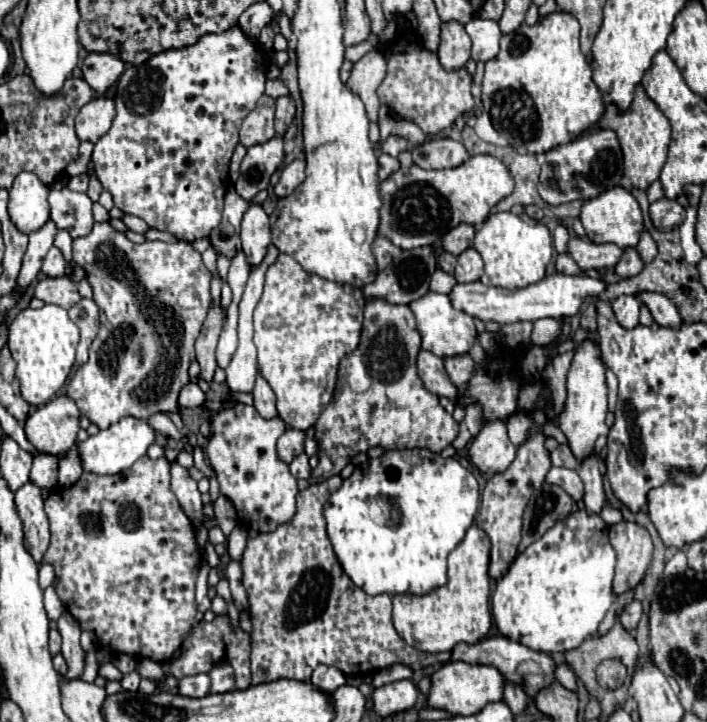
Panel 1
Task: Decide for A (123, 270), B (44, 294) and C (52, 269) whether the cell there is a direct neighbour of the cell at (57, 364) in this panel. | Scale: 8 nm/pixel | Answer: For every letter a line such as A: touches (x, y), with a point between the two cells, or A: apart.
A: touches (68, 379)
B: touches (57, 305)
C: apart

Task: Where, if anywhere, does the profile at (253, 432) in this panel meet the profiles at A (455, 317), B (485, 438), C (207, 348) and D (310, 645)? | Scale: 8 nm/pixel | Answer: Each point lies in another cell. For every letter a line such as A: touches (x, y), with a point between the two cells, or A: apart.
A: apart
B: apart
C: apart
D: touches (286, 521)

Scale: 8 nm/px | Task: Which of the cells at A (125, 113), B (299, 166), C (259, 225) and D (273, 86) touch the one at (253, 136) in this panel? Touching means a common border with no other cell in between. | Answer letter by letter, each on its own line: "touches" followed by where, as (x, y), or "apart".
A: touches (247, 115)
B: apart
C: apart
D: touches (269, 95)

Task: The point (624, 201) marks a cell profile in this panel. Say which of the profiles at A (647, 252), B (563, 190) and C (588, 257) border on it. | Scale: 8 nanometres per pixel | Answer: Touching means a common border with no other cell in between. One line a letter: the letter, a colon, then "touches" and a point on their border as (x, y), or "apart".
A: touches (640, 237)
B: touches (603, 191)
C: touches (606, 243)

